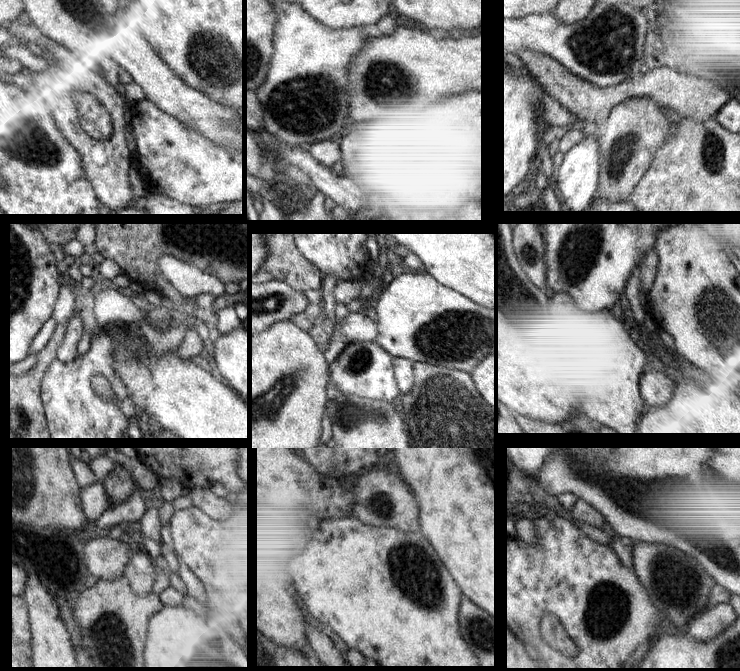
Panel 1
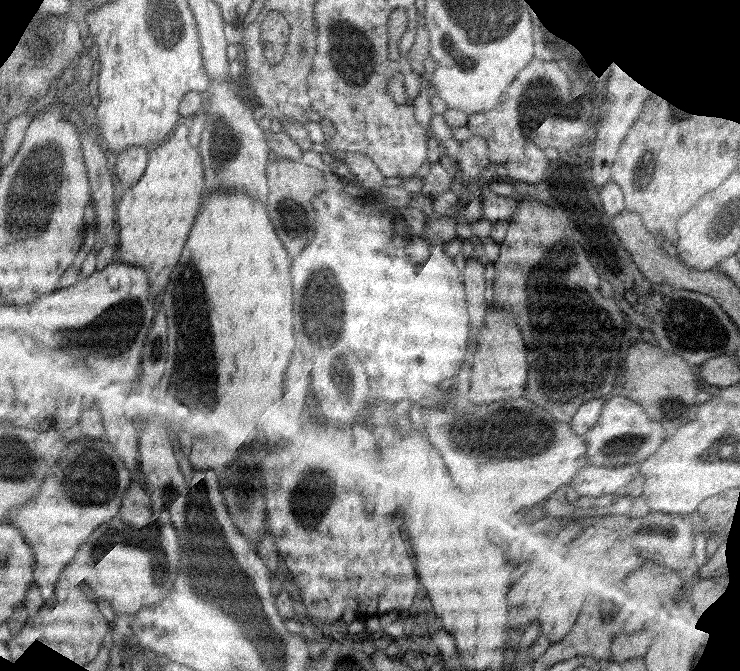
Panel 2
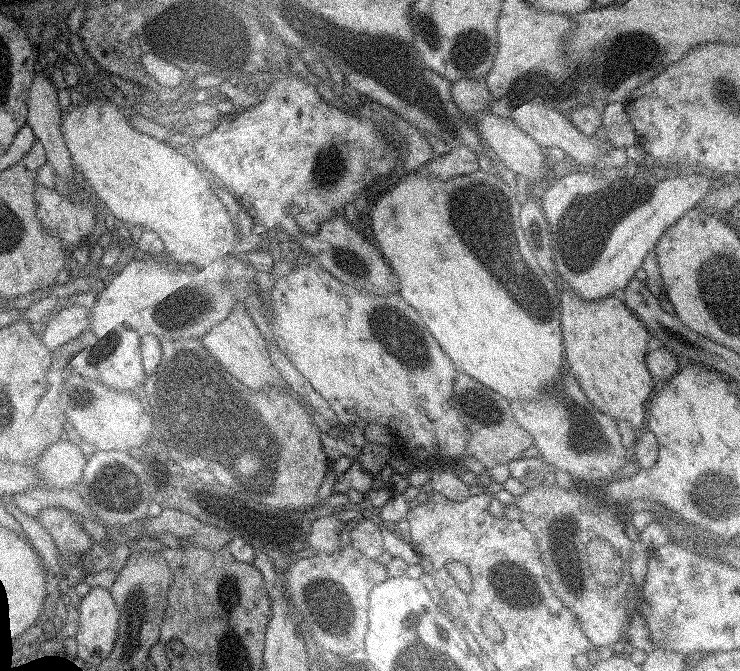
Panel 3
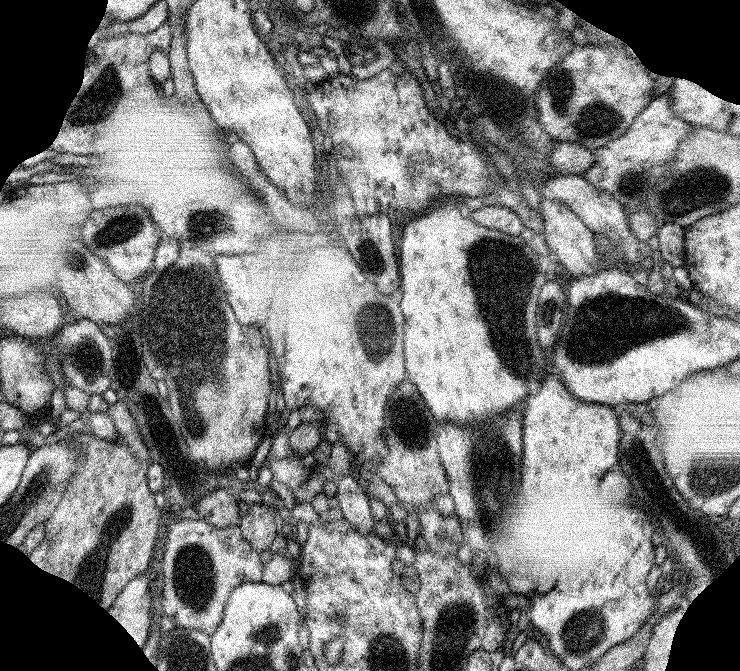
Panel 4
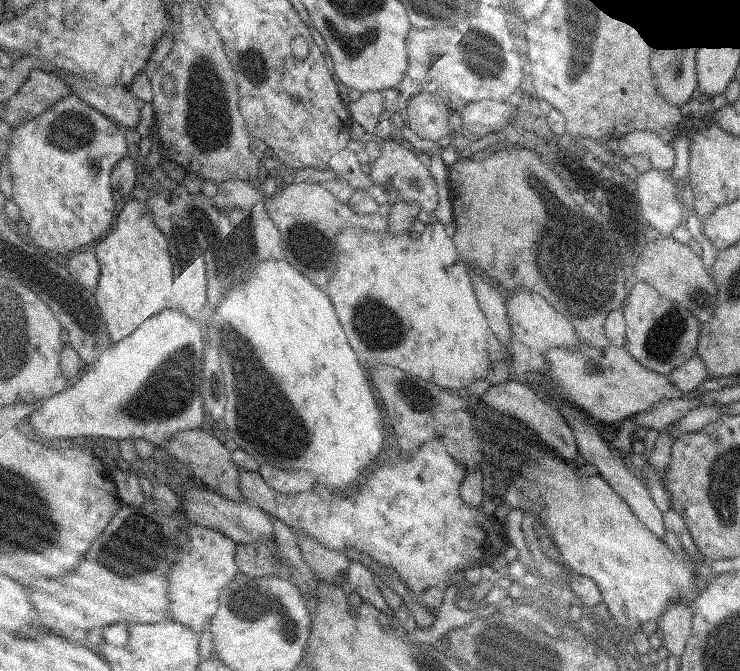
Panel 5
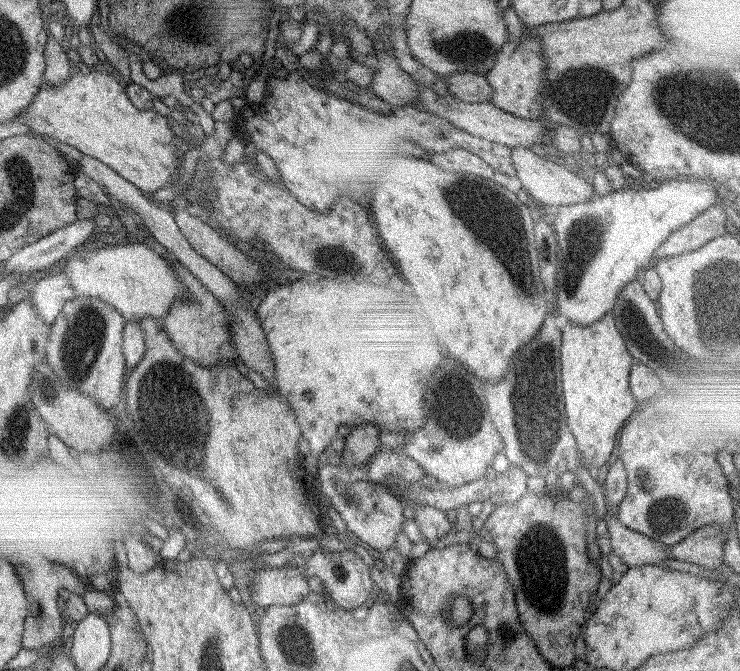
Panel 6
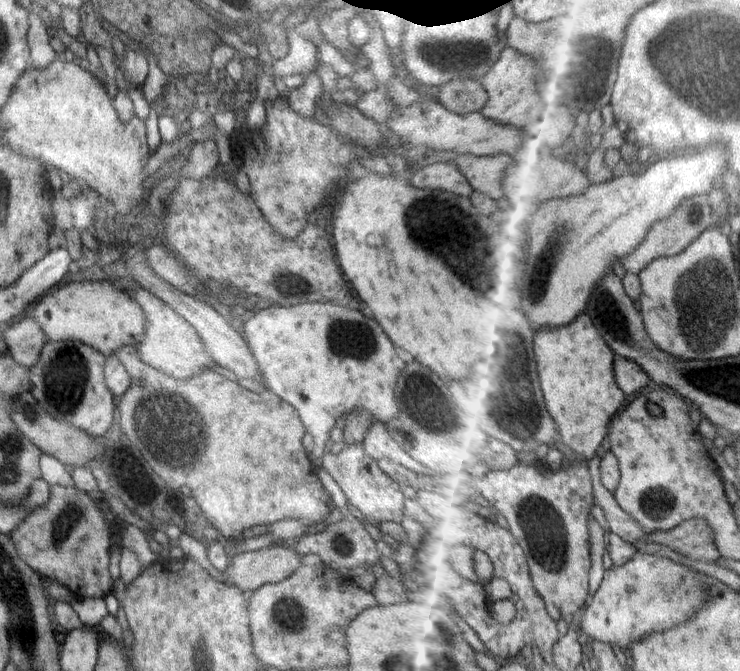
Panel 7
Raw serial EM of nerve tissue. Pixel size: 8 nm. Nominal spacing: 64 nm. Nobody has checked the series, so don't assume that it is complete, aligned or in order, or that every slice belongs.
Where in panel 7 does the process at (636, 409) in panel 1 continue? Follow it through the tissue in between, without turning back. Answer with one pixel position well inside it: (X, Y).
(575, 362)

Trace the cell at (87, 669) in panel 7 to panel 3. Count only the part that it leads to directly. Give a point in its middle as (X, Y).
(99, 615)

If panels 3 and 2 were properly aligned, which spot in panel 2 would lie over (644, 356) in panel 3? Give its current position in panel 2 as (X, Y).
(140, 184)

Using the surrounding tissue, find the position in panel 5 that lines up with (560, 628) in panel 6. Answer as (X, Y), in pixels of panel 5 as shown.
(200, 51)

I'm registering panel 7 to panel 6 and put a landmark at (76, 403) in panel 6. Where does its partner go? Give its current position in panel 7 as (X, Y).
(69, 427)

